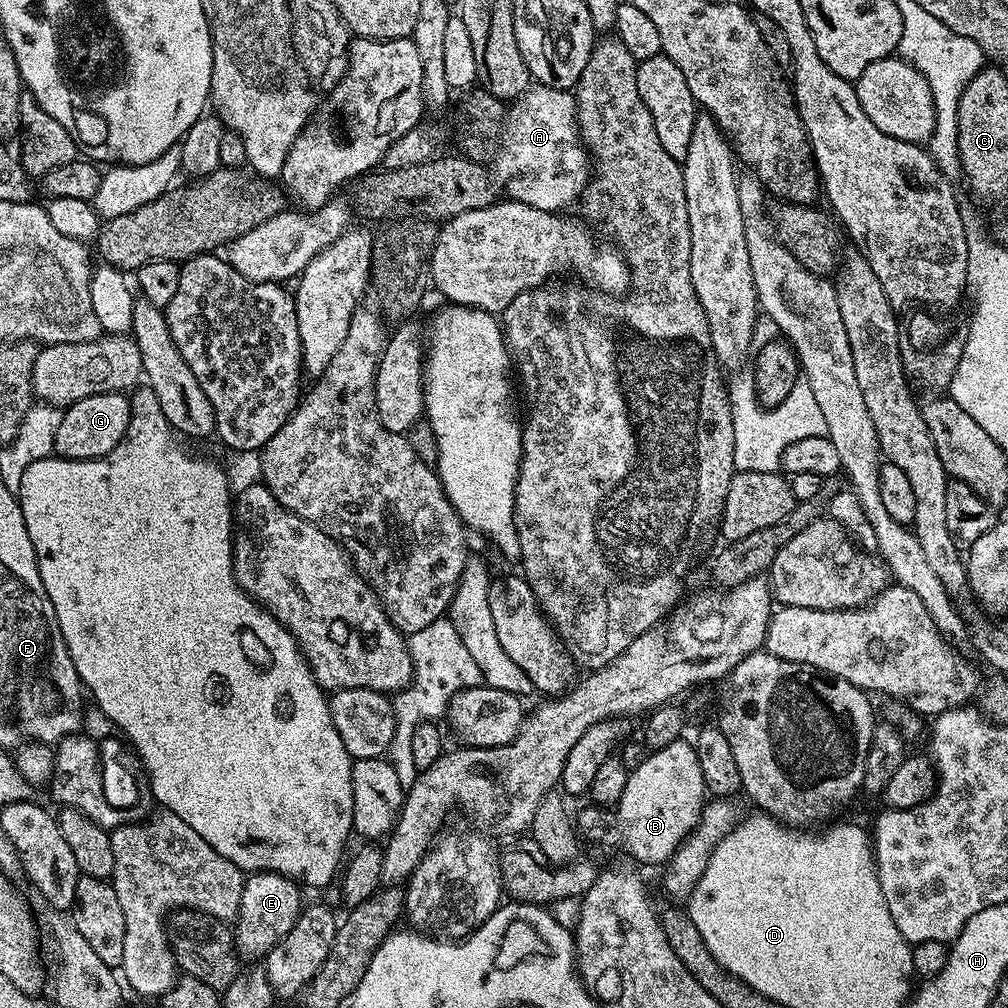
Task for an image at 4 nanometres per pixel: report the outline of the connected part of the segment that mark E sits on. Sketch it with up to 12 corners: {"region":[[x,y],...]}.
{"region":[[277,872],[245,879],[234,944],[263,958],[302,911],[301,885]]}

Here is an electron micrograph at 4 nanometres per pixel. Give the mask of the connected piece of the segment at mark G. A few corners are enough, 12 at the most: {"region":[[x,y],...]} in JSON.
{"region":[[125,393],[63,409],[55,455],[97,460],[122,442],[132,417]]}

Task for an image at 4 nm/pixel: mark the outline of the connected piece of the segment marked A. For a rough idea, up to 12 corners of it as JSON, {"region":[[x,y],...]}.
{"region":[[529,87],[507,109],[490,175],[560,214],[590,157],[575,91]]}

